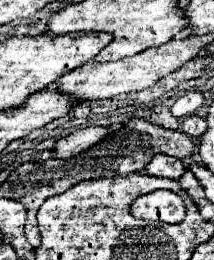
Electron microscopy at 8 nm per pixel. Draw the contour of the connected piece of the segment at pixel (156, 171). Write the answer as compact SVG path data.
M153 156L153 160L147 164L145 172L149 176L159 176L159 178L181 178L185 174L185 166L179 158L173 158L173 156Z

